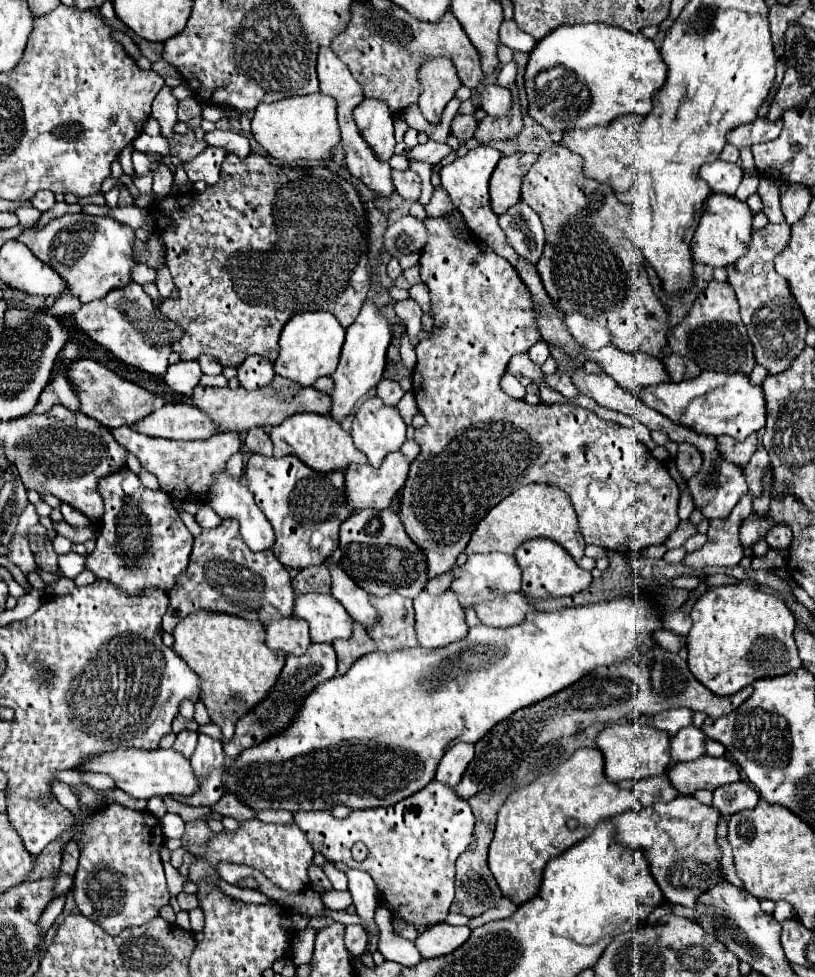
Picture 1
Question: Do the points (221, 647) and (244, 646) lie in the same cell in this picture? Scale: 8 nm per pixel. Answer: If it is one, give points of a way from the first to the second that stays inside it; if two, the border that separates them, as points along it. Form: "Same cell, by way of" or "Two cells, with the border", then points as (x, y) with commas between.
Same cell, by way of (233, 648)

